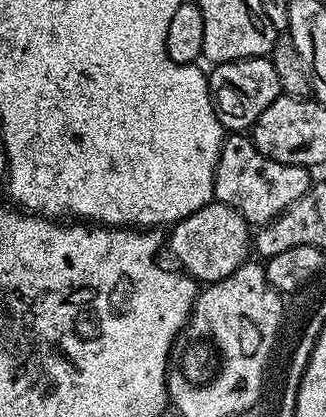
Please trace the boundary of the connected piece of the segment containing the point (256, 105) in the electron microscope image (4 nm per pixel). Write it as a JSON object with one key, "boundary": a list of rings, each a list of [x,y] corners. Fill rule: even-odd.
{"boundary":[[[269,57],[228,61],[217,64],[213,70],[208,75],[210,102],[214,104],[214,112],[227,132],[242,133],[253,128],[260,113],[264,113],[264,109],[268,109],[268,105],[282,94],[280,77],[276,77],[276,69]]]}

